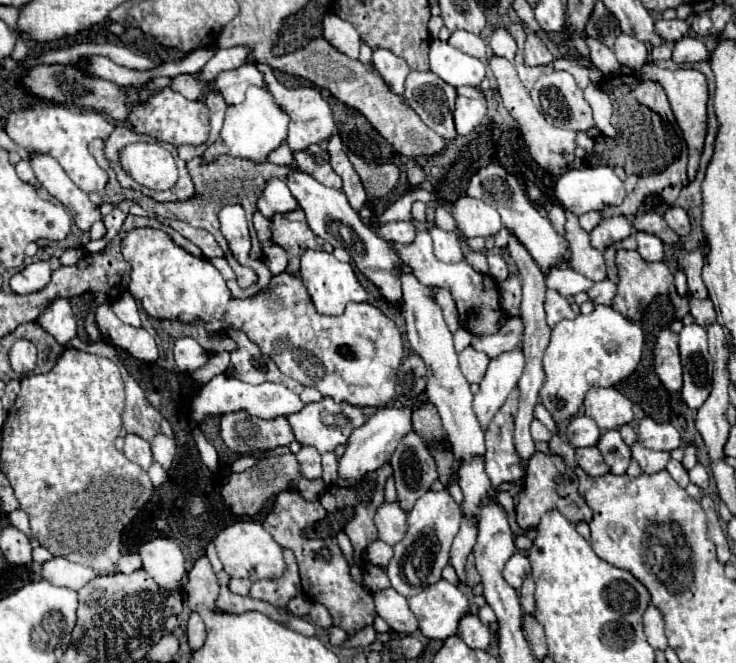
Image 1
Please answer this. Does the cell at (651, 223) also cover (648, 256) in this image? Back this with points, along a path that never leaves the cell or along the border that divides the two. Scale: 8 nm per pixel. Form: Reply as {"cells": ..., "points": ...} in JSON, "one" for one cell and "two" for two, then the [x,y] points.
{"cells":"two","points":[[636,231],[646,232],[647,234],[654,234],[655,236],[657,236],[657,238],[660,238],[661,242],[663,242],[663,244],[665,245]]}

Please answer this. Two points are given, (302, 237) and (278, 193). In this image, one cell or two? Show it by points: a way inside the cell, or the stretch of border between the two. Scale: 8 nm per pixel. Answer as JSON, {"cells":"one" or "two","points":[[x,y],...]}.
{"cells":"two","points":[[271,221],[277,214],[286,214],[287,212],[292,212],[300,209]]}

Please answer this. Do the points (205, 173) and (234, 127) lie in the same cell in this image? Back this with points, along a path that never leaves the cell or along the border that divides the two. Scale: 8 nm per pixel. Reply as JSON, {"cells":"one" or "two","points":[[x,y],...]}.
{"cells":"two","points":[[202,157],[208,163],[216,162],[220,157],[226,155],[250,160],[255,164],[262,164],[268,161]]}

